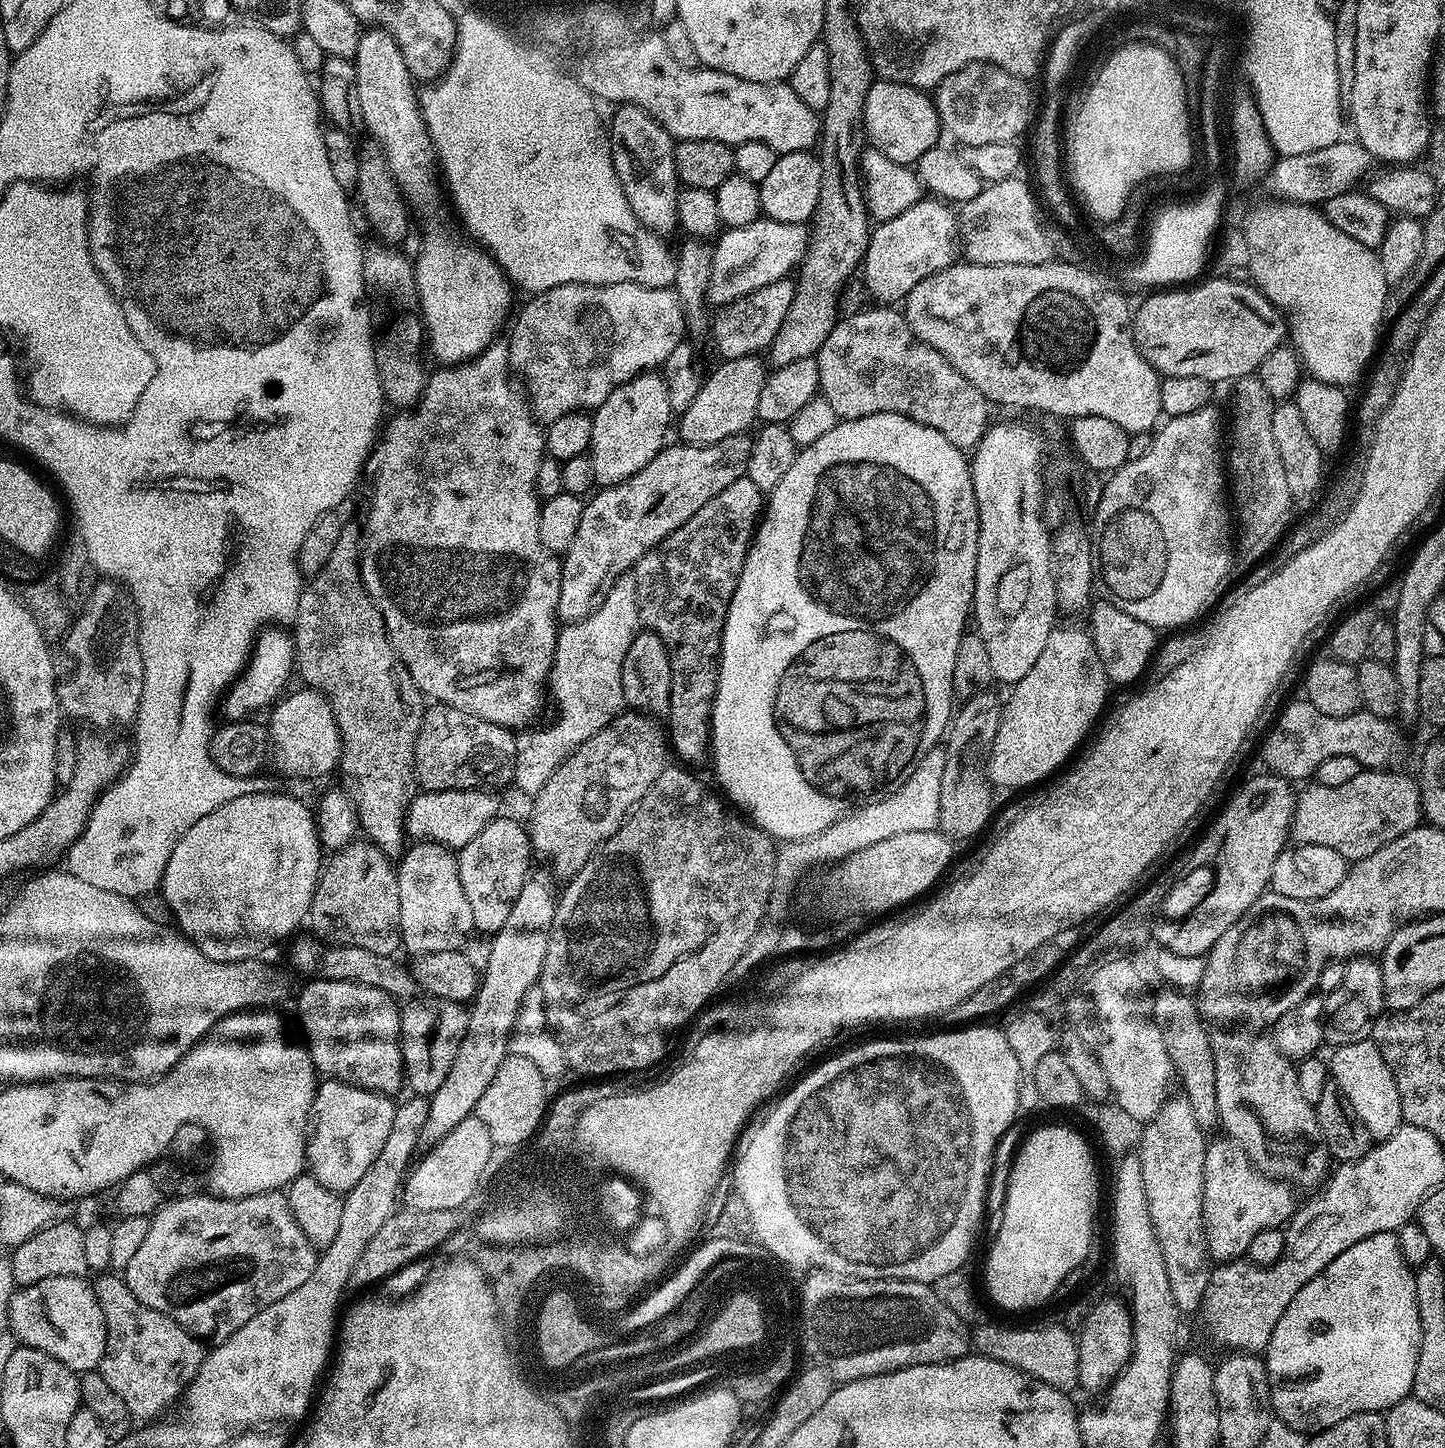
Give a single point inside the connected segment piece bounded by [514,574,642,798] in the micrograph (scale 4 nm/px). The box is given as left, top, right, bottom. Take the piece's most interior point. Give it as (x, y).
(586, 681)

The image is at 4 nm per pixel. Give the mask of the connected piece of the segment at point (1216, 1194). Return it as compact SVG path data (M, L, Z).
M1231 1138L1223 1139L1213 1139L1206 1150L1202 1198L1204 1237L1209 1257L1216 1262L1241 1259L1262 1230L1287 1225L1298 1208L1291 1183L1268 1175L1253 1163L1244 1147Z

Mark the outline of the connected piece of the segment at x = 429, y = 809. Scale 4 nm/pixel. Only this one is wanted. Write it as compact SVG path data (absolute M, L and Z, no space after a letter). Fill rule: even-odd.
M467 788L466 790L421 791L413 796L408 807L406 832L413 841L435 840L447 848L459 850L475 838L495 816L501 815L502 808L492 790Z

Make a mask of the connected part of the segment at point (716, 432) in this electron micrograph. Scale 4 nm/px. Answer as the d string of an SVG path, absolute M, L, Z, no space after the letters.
M759 355L743 356L724 360L712 374L703 379L694 402L680 417L679 439L686 444L713 444L731 436L739 436L749 431L752 423L757 423L758 399L768 377L768 366Z

